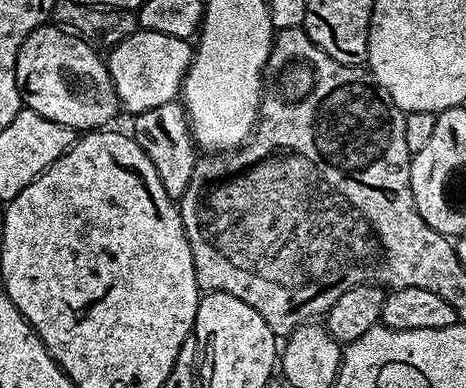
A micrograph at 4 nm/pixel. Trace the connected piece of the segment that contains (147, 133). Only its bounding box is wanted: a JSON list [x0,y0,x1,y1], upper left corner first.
[133,101,197,200]

